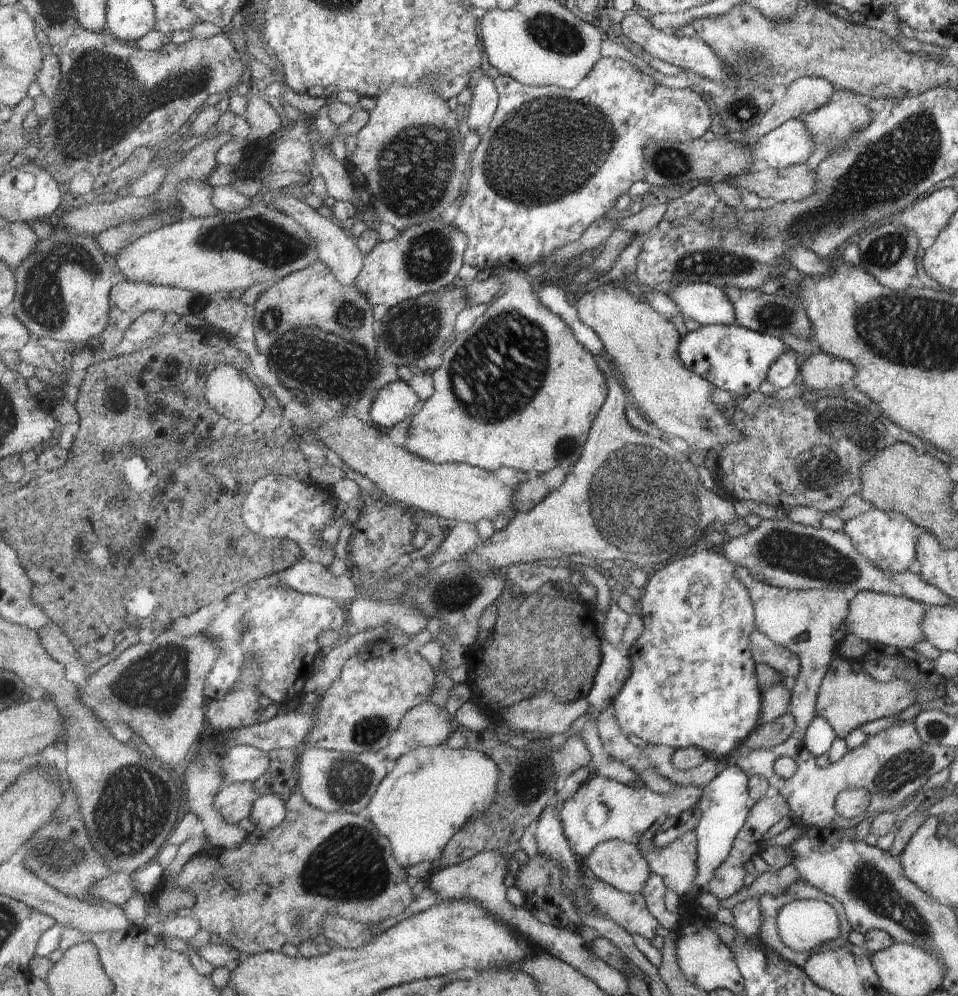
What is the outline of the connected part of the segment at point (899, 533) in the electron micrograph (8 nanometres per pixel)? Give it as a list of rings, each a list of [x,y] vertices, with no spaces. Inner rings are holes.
[[[872,508],[870,512],[862,513],[845,522],[842,532],[850,536],[854,548],[866,560],[870,560],[870,564],[874,564],[876,568],[882,568],[884,572],[896,574],[896,572],[906,572],[916,568],[917,539],[914,536],[914,523],[901,512]]]

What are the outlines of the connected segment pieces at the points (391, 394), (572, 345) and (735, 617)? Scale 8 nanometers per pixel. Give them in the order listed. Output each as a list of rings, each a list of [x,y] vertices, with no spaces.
[[[399,380],[377,392],[367,418],[379,428],[388,431],[410,418],[420,402],[422,401],[416,390],[406,381]]]
[[[500,267],[493,271],[492,275],[504,282],[505,293],[489,305],[483,316],[474,318],[470,307],[466,308],[464,312],[460,312],[458,318],[456,318],[456,339],[448,349],[441,353],[443,363],[433,372],[434,396],[428,398],[419,412],[413,416],[405,447],[410,452],[433,461],[435,464],[466,463],[492,472],[500,470],[502,466],[507,466],[518,472],[525,471],[535,475],[545,475],[558,468],[558,466],[574,467],[580,462],[582,455],[585,454],[586,445],[590,440],[590,432],[593,431],[594,423],[597,422],[598,415],[601,414],[601,410],[609,399],[609,377],[600,370],[596,360],[594,360],[593,352],[590,352],[578,340],[572,326],[560,314],[548,308],[546,304],[542,304],[535,291],[537,282],[531,279],[525,271]]]
[[[707,549],[688,554],[679,561],[664,565],[658,572],[651,573],[646,584],[647,591],[641,598],[643,607],[641,616],[646,622],[646,630],[636,646],[630,650],[634,664],[633,675],[614,703],[616,716],[620,720],[620,728],[624,730],[624,734],[627,734],[628,737],[639,737],[652,745],[672,746],[678,751],[690,747],[700,748],[708,756],[716,754],[716,756],[720,756],[721,760],[725,760],[729,754],[749,738],[756,728],[756,724],[760,720],[763,693],[758,688],[758,680],[756,680],[756,662],[753,659],[751,644],[751,636],[755,629],[755,612],[748,590],[738,580],[736,570],[734,564],[725,556],[722,556],[722,553]]]

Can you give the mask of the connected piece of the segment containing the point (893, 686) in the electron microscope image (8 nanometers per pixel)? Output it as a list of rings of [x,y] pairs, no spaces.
[[[836,656],[828,664],[828,671],[824,674],[818,688],[815,704],[815,716],[822,717],[835,732],[835,737],[845,740],[845,737],[854,729],[868,721],[894,716],[912,706],[916,700],[916,690],[904,678],[894,678],[890,682],[880,682],[872,678],[862,668],[864,658],[850,661]]]

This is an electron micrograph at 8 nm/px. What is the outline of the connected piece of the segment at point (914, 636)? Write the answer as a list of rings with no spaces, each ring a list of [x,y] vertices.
[[[870,591],[857,592],[849,601],[849,612],[845,618],[846,627],[850,634],[871,644],[888,645],[895,649],[912,649],[925,639],[922,634],[922,620],[924,612],[930,607],[903,596],[876,594]]]

